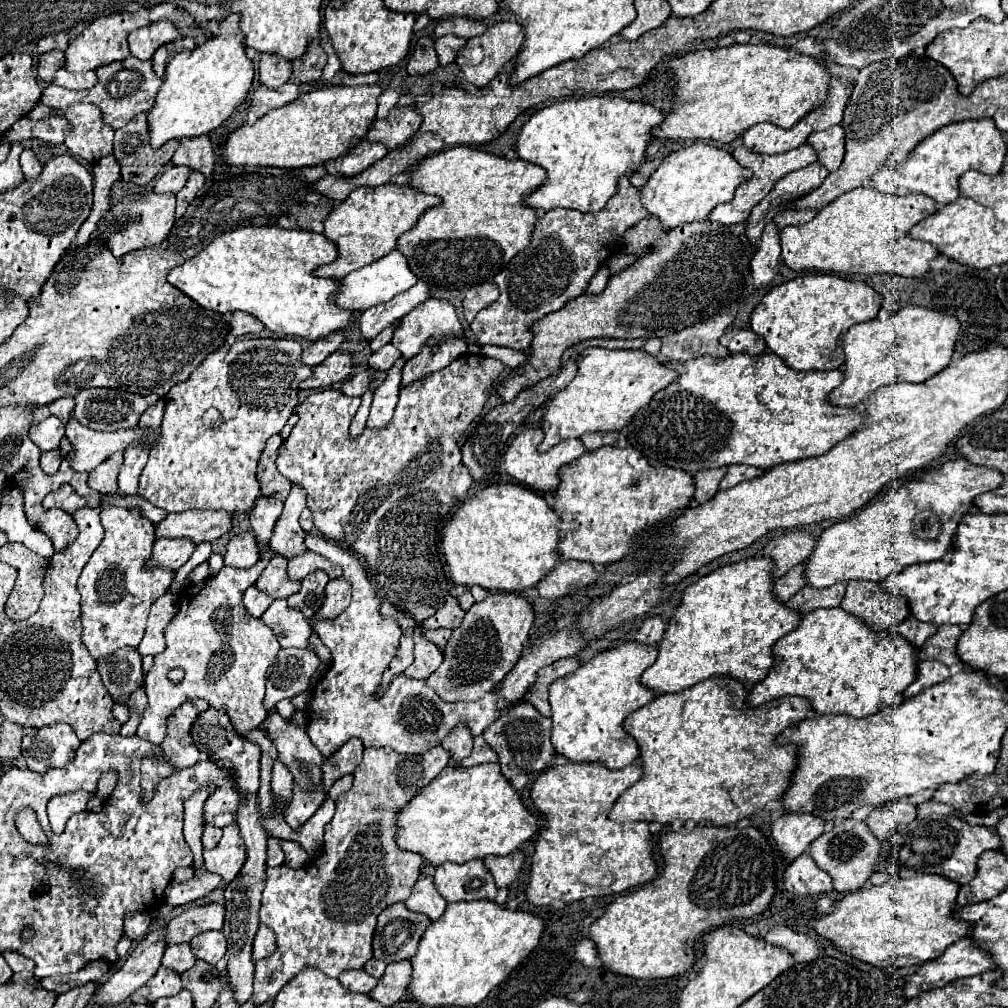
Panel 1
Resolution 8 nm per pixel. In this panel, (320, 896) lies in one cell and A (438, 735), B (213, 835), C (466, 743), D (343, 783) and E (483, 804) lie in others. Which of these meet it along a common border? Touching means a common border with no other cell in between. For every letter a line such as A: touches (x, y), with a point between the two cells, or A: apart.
A: touches (399, 752)
B: apart
C: touches (447, 751)
D: touches (347, 790)
E: touches (404, 806)

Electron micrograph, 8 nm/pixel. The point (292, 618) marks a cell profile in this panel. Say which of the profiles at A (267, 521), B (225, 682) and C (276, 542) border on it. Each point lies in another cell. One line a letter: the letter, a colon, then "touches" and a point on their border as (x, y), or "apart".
A: apart
B: touches (272, 632)
C: apart

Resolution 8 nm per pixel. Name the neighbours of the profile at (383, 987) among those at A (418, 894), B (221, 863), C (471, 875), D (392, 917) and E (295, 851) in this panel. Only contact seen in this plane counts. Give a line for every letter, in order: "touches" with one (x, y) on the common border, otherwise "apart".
A: apart
B: apart
C: apart
D: touches (397, 960)
E: apart

